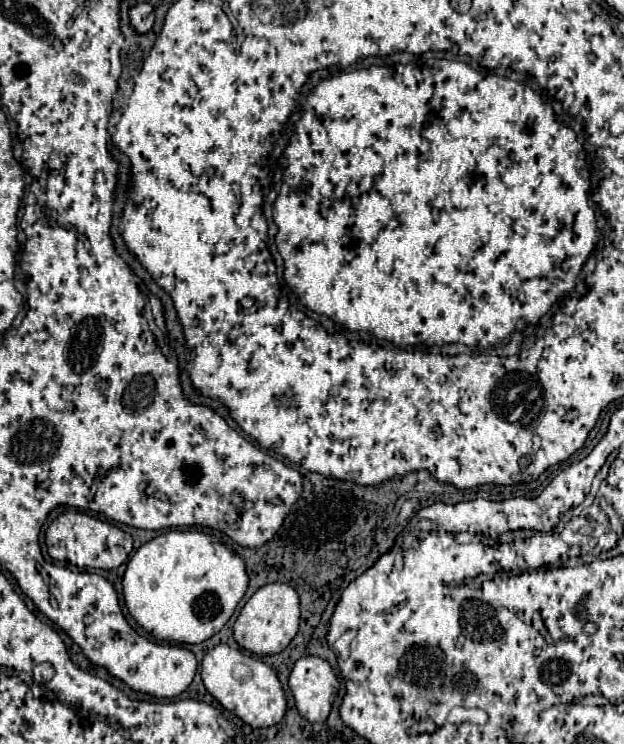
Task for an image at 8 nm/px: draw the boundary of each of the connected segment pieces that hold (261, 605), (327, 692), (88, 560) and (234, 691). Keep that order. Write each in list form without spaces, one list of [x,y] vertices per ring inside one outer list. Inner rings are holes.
[[[270,583],[260,587],[240,611],[234,623],[234,639],[246,651],[256,655],[274,655],[288,647],[300,625],[300,599],[288,583]]]
[[[306,655],[296,661],[290,679],[290,691],[296,707],[310,723],[324,723],[338,695],[338,677],[330,663],[316,655]]]
[[[66,511],[58,515],[46,529],[46,547],[52,559],[68,563],[68,567],[84,569],[118,569],[132,553],[132,537],[122,529],[104,523],[80,511]]]
[[[218,645],[208,651],[200,665],[200,675],[208,693],[220,701],[220,705],[234,715],[238,715],[244,723],[252,727],[270,727],[282,721],[286,713],[286,697],[284,687],[276,675],[276,671],[260,659],[248,657],[238,649],[228,645]]]

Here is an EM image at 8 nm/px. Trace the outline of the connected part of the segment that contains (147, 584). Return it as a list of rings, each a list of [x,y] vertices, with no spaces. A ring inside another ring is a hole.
[[[168,531],[144,543],[128,561],[124,601],[144,631],[170,643],[202,643],[216,635],[248,589],[246,565],[220,539],[202,531]]]

